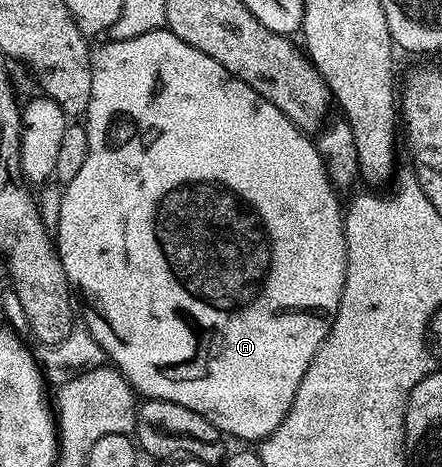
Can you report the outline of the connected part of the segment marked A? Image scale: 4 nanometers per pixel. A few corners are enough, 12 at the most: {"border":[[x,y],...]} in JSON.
{"border":[[91,50],[54,244],[137,394],[279,427],[338,315],[316,142]]}

